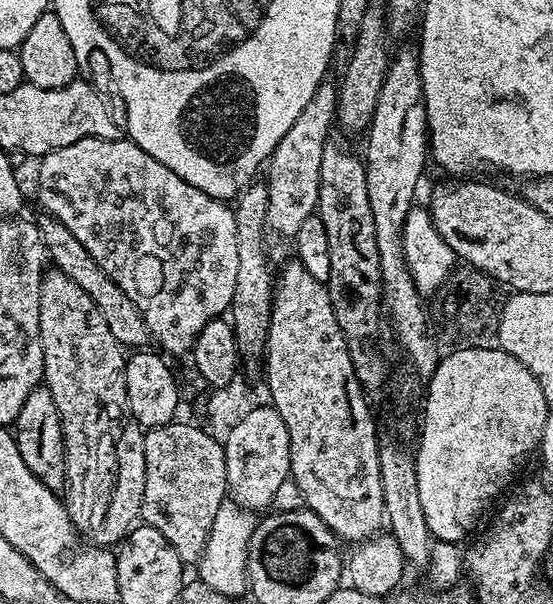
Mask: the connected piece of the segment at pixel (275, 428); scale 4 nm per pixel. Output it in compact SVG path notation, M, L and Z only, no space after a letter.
M253 405L243 421L236 425L223 444L227 465L228 494L232 502L246 511L260 512L260 507L272 504L279 493L279 485L290 482L291 437L283 417L271 405Z

